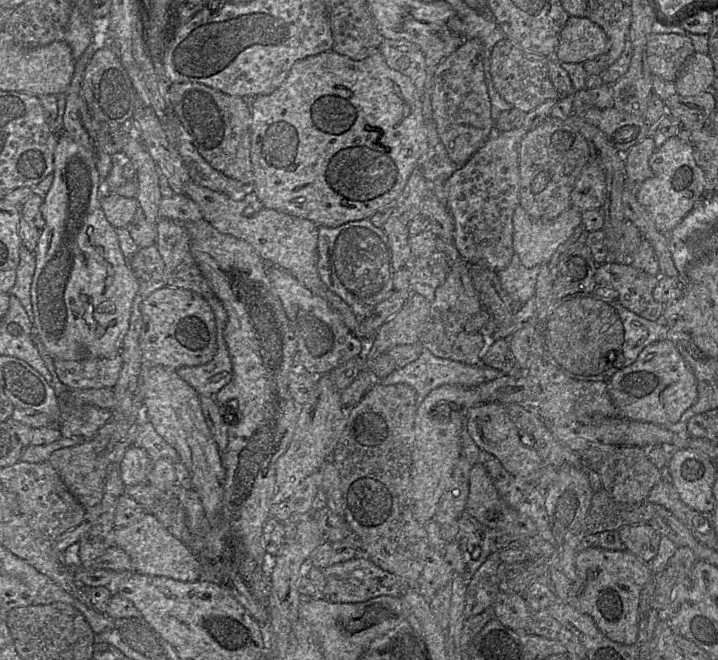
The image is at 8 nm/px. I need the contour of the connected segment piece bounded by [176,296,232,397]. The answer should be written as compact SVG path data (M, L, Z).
M212 296L207 300L215 315L217 350L211 361L206 364L181 367L178 376L188 383L199 396L214 397L232 378L232 363L224 339L227 313L222 302Z

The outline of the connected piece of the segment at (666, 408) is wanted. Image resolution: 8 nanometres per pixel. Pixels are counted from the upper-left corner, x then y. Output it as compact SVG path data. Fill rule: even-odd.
M668 340L647 345L631 365L606 382L609 396L621 417L668 426L677 423L697 399L697 382L676 346Z

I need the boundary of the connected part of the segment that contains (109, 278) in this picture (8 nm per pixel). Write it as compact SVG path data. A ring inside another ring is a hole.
M63 131L58 134L53 157L54 180L41 206L45 227L35 251L36 269L31 286L34 327L54 359L109 358L121 351L139 284L120 249L116 229L102 210L102 179L94 153Z

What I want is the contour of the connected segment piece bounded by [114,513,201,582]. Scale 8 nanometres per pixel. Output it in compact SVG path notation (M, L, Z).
M146 513L129 526L115 528L114 545L128 554L138 573L163 576L183 582L201 580L200 559L150 513Z

